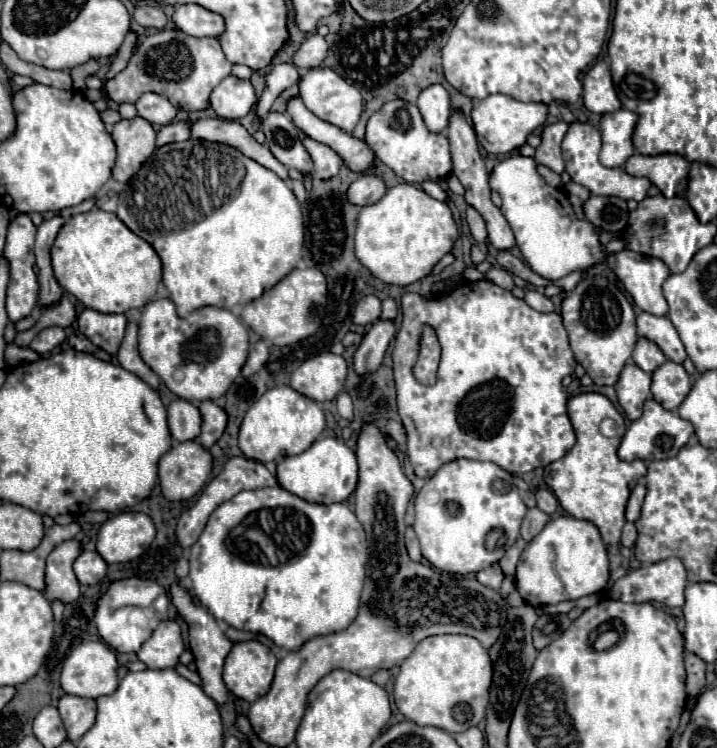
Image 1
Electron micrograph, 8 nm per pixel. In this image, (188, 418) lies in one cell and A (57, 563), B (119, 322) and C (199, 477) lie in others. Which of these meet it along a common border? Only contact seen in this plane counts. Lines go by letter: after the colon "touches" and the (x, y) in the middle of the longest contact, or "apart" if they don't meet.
A: apart
B: apart
C: touches (186, 440)

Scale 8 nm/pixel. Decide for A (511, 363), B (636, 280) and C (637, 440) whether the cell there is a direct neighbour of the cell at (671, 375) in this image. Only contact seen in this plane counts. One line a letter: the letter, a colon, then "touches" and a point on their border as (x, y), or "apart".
A: apart
B: apart
C: touches (662, 405)

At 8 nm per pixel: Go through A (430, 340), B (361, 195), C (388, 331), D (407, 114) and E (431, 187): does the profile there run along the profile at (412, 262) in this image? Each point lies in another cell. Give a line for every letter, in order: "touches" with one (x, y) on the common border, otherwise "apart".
A: apart
B: touches (375, 201)
C: apart
D: touches (411, 183)
E: touches (430, 195)

